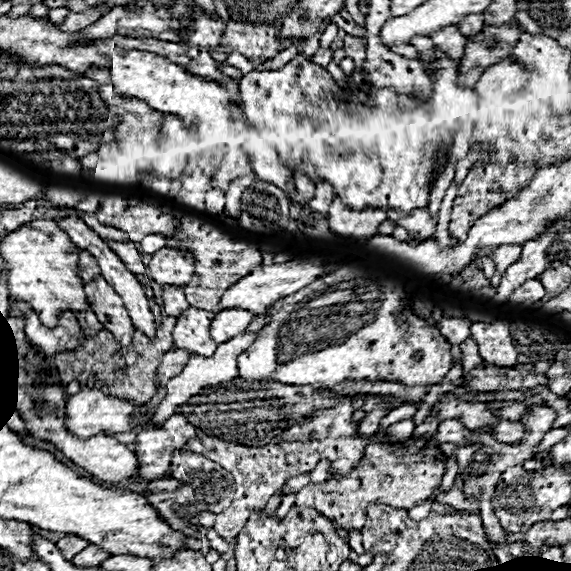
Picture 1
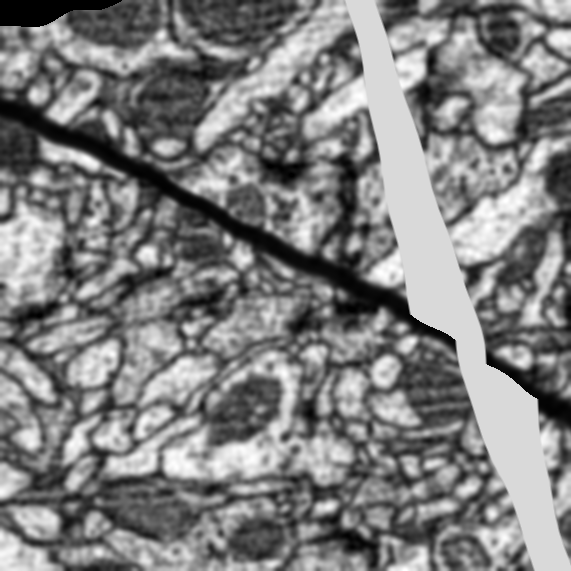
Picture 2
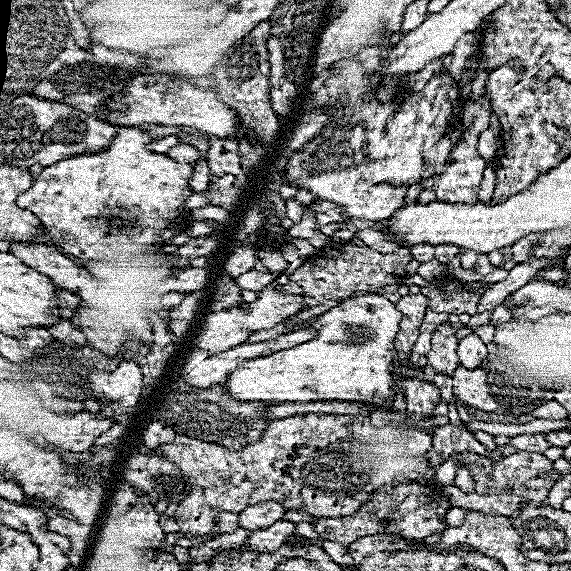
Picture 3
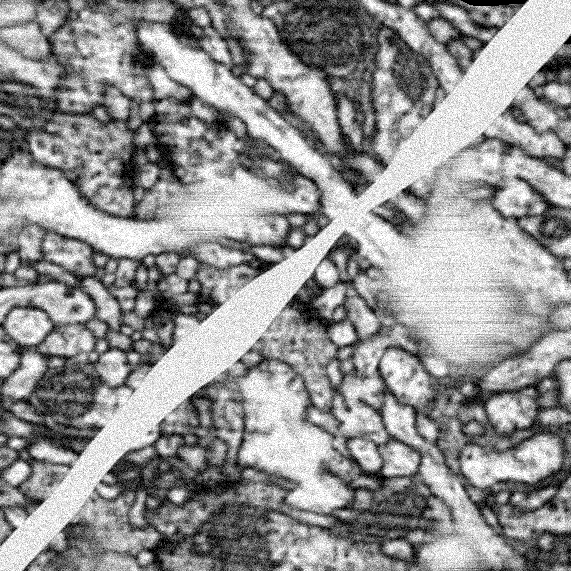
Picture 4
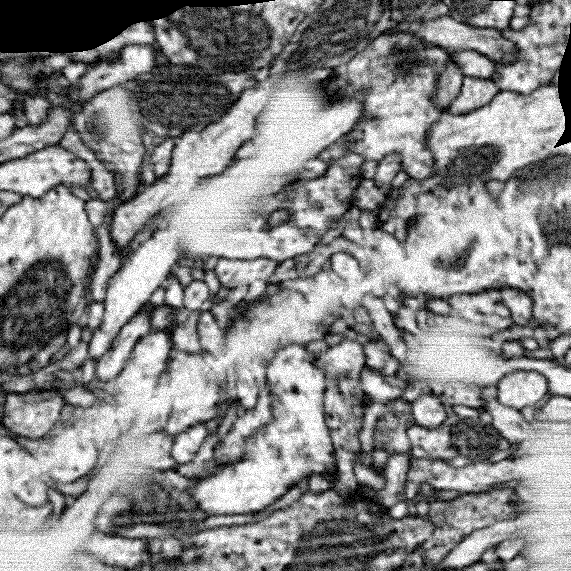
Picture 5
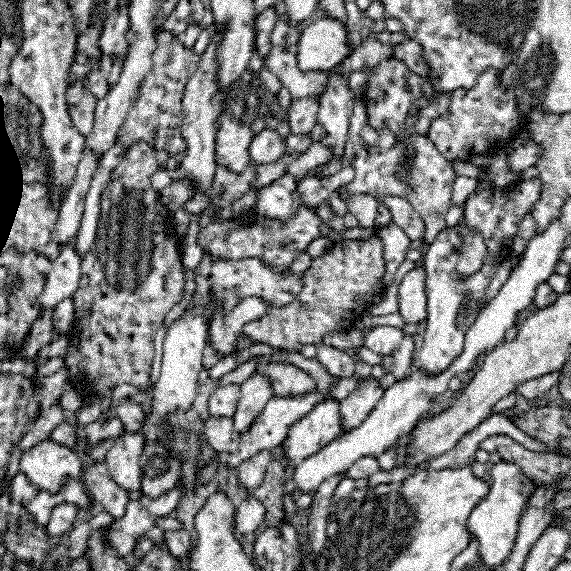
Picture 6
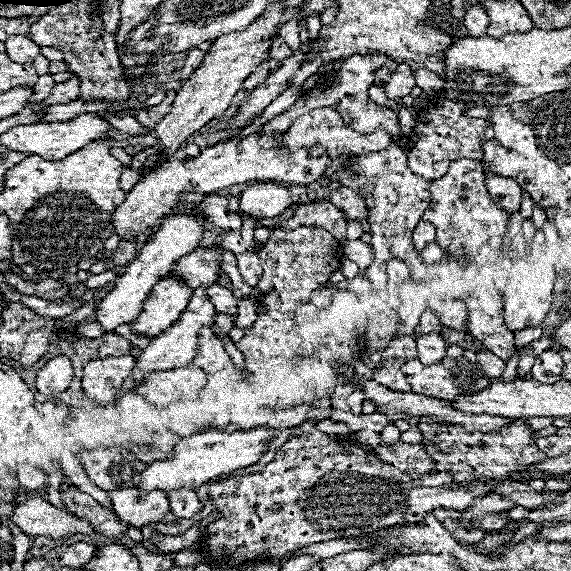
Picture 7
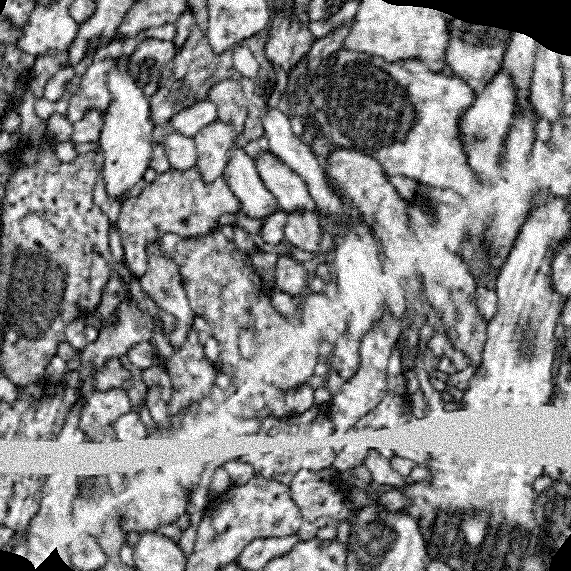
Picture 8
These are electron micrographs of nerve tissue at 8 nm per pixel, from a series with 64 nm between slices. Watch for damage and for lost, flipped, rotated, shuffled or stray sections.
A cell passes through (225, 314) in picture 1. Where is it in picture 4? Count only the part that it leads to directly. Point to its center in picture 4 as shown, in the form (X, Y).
(364, 452)

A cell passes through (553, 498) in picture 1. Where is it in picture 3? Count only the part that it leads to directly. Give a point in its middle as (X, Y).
(547, 529)

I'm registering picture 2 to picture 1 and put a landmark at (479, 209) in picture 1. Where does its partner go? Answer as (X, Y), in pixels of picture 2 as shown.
(383, 246)

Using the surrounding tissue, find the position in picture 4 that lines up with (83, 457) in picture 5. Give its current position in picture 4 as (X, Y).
(473, 466)

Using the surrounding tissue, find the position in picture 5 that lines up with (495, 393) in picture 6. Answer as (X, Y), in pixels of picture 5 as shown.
(156, 188)

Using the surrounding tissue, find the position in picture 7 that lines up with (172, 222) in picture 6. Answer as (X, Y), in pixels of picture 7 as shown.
(367, 451)

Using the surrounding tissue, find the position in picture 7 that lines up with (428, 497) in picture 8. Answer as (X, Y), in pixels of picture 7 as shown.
(401, 41)

